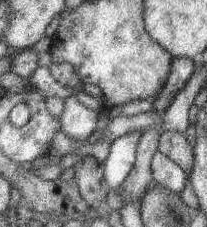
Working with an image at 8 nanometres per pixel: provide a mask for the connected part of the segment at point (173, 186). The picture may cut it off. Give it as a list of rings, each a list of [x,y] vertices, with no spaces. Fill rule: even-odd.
[[[159,151],[150,158],[150,173],[152,179],[171,192],[185,191],[187,180],[182,168]]]

